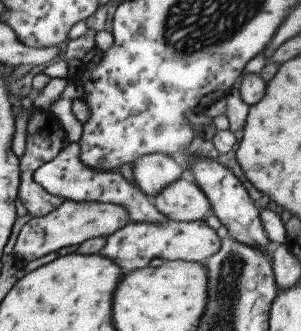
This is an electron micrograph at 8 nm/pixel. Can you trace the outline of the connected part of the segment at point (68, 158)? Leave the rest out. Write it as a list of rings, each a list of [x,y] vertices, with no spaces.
[[[77,142],[65,144],[55,158],[38,166],[32,174],[33,180],[49,194],[67,201],[95,201],[119,205],[126,210],[128,218],[135,222],[162,223],[166,218],[150,203],[149,196],[132,182],[127,181],[117,169],[97,170],[80,161],[80,148]]]

